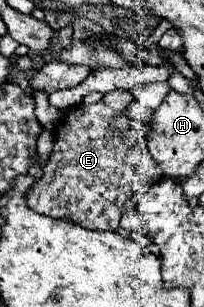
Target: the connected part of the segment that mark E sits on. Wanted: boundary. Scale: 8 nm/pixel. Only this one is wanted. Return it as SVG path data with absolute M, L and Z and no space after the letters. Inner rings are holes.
M119 89L95 105L79 103L67 111L67 117L55 131L53 153L43 167L43 177L27 195L27 205L33 211L73 221L85 229L115 231L119 229L119 209L125 201L135 193L147 193L151 185L163 177L141 133L133 129L119 133L113 129L111 121L123 111L123 100L127 104L133 96L128 90ZM123 169L127 169L127 173L123 173Z

